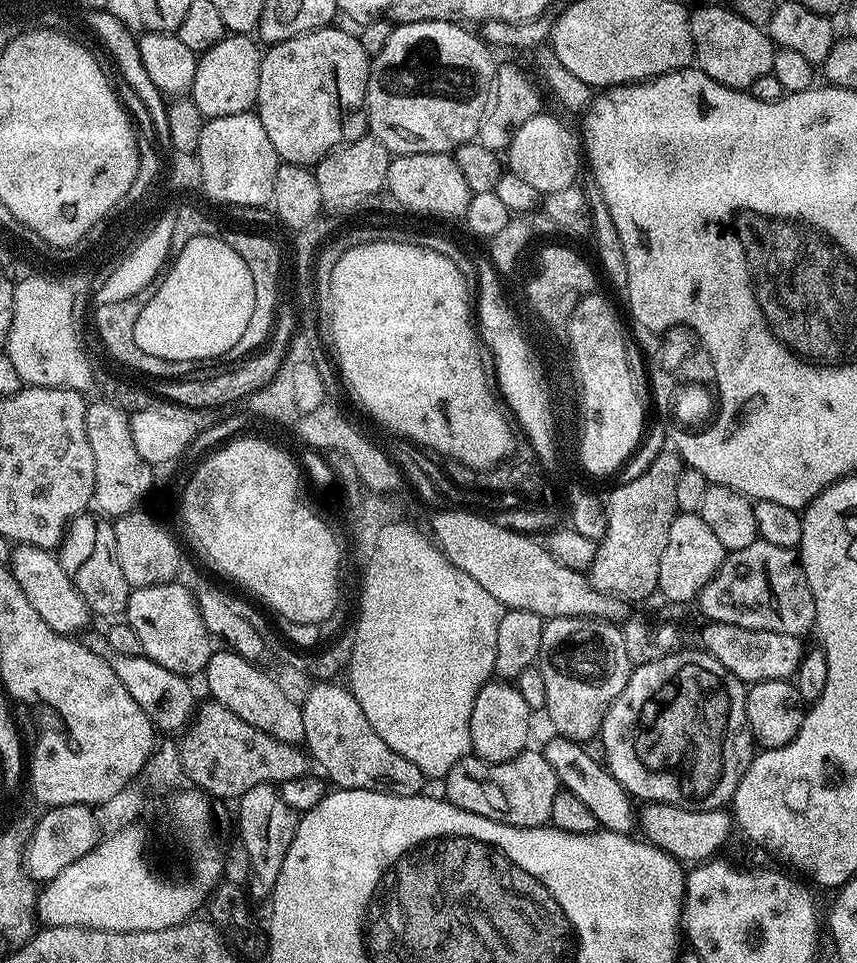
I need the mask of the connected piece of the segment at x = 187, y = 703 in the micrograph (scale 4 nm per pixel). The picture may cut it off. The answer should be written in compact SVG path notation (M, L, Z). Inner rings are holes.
M103 631L87 632L83 633L85 636L82 636L82 643L103 658L110 670L114 670L114 674L118 674L118 679L122 681L122 686L126 686L130 698L134 698L134 702L142 706L144 713L152 719L153 725L161 733L179 733L189 723L194 712L194 703L192 704L192 688L188 685L191 683L185 677L166 670L166 666L158 666L158 662L154 662L149 656L118 654L118 650L110 650L110 642Z

